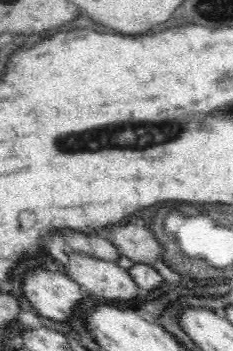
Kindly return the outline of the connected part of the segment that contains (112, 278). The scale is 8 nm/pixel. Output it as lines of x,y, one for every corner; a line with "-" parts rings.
73,253
68,256
68,267
65,270
88,295
102,298
107,302
132,300
140,291
129,271
120,267
116,261
98,259
84,253

